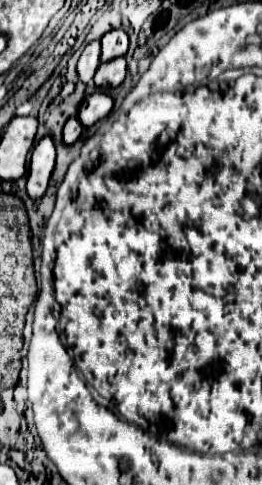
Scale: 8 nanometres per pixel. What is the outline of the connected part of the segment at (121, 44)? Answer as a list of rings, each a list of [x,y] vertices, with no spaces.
[[[113,29],[101,37],[101,61],[111,61],[127,53],[129,37],[121,29]]]

